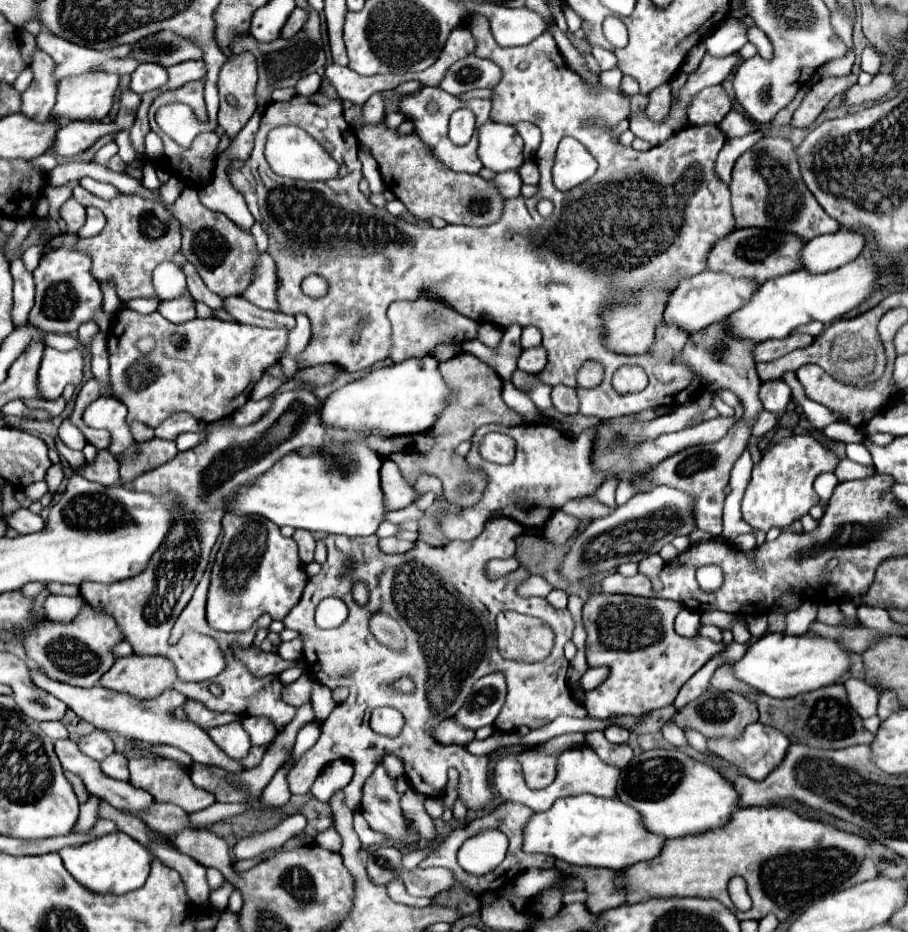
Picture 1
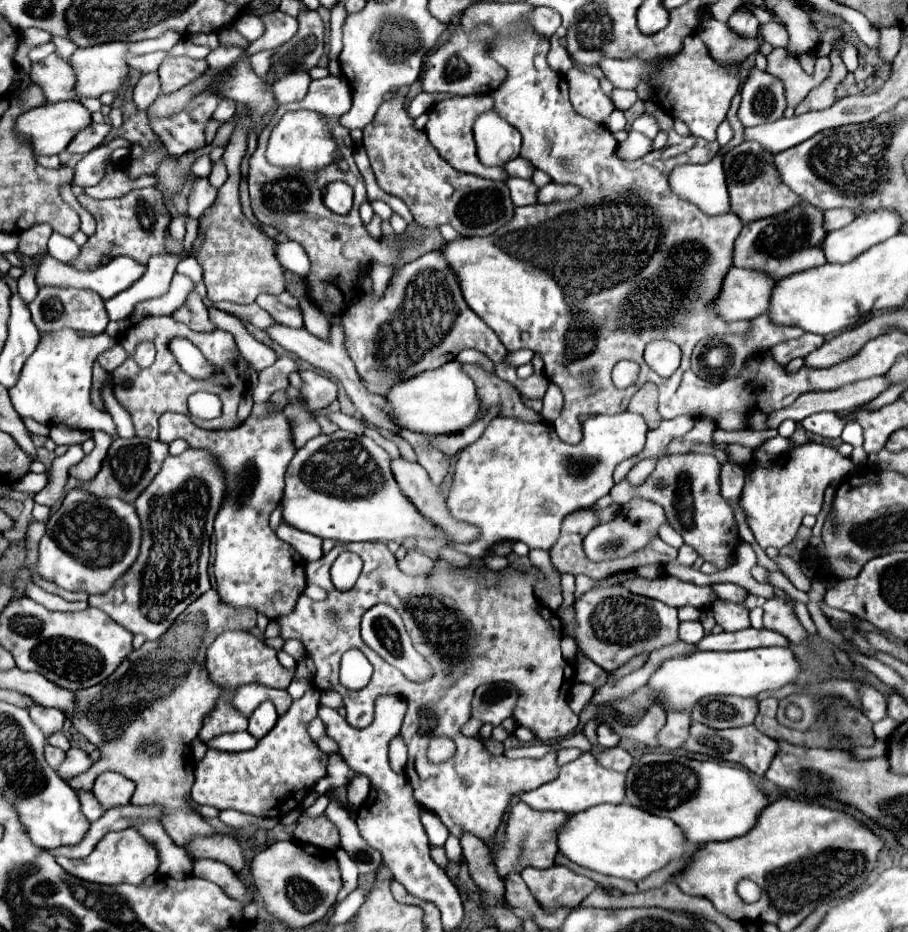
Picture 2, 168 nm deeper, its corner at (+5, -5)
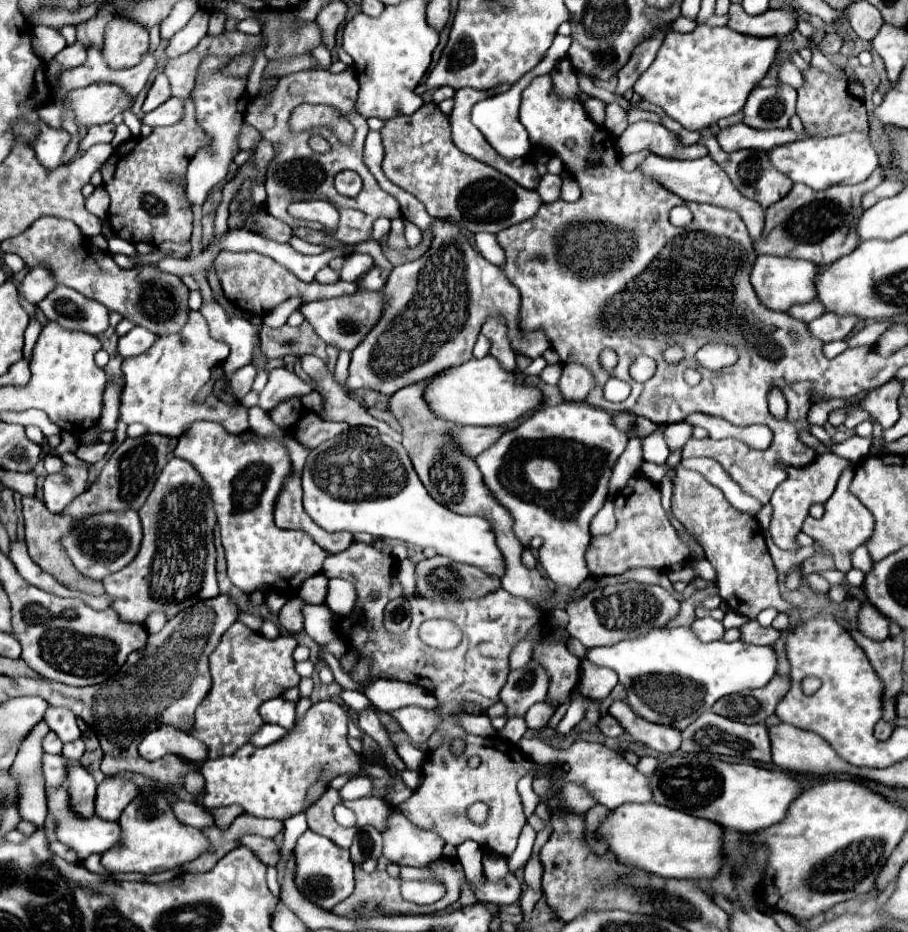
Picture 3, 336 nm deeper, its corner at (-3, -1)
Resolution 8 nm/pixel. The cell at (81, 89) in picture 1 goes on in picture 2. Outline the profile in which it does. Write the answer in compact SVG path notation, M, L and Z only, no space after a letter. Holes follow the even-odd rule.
M105 42L89 48L77 48L77 52L71 56L71 66L75 68L75 74L77 74L75 90L79 92L79 96L99 98L105 92L117 94L129 74L125 56L127 56L127 42Z

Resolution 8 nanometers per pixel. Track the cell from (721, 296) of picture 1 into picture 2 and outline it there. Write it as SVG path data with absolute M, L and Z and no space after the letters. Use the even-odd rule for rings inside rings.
M731 268L725 276L715 312L725 320L753 320L767 312L771 302L771 290L777 280L759 270Z

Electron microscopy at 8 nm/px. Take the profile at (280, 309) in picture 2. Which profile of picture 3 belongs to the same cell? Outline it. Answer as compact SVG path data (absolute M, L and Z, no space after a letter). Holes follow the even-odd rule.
M355 292L349 296L337 298L323 298L315 302L307 302L299 308L303 318L313 326L313 330L327 342L343 350L353 350L363 336L375 326L381 316L381 294L379 292Z

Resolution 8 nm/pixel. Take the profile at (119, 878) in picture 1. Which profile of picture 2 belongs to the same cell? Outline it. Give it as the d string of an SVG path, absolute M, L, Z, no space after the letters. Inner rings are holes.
M127 828L121 832L109 832L107 836L103 836L99 840L95 850L83 860L69 860L65 856L57 856L55 860L69 874L73 874L81 880L87 880L87 882L107 884L107 886L115 886L115 884L135 884L137 886L147 876L155 874L159 868L159 852L157 852L155 844L149 842L139 832L135 832L135 828Z

